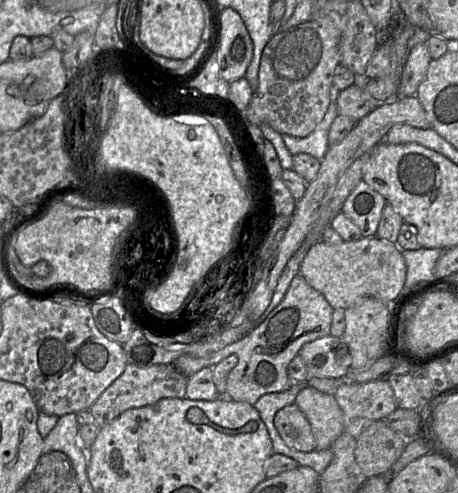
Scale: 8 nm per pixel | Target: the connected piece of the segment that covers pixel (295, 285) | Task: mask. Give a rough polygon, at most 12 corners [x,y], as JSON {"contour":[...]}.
{"contour":[[301,274],[242,339],[173,362],[188,378],[230,355],[226,395],[253,406],[289,363],[330,335],[334,308]]}

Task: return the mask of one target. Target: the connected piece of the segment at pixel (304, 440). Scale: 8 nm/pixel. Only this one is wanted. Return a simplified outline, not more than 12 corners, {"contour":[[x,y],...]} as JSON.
{"contour":[[295,403],[274,425],[288,447],[316,450],[310,423]]}

